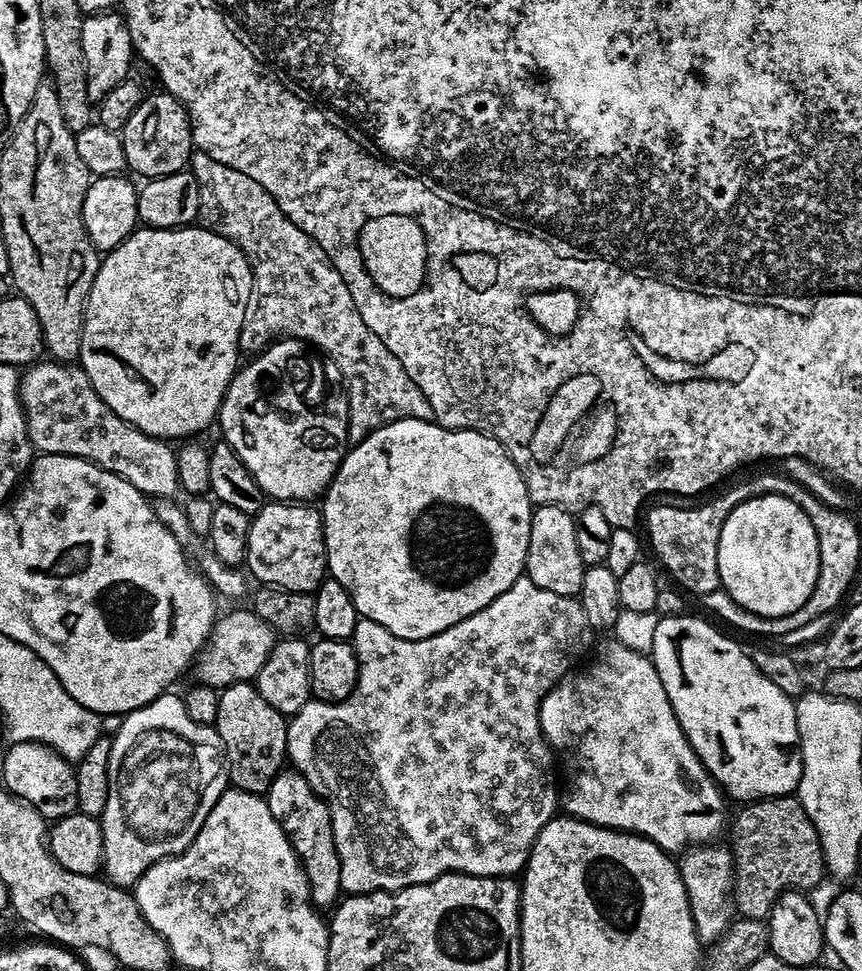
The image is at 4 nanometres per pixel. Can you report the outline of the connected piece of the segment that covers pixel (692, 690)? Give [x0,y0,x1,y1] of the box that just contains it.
[650,615,802,802]

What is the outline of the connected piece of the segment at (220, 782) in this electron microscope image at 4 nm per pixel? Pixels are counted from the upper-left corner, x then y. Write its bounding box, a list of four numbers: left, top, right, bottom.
[98,694,229,886]

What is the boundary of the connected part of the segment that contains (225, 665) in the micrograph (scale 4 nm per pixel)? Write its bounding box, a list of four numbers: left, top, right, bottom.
[194,606,278,690]

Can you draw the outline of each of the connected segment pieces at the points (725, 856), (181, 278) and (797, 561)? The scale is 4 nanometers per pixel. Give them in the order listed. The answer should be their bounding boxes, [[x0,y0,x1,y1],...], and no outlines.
[[678,842,736,946],[78,226,253,442],[718,494,820,616]]

